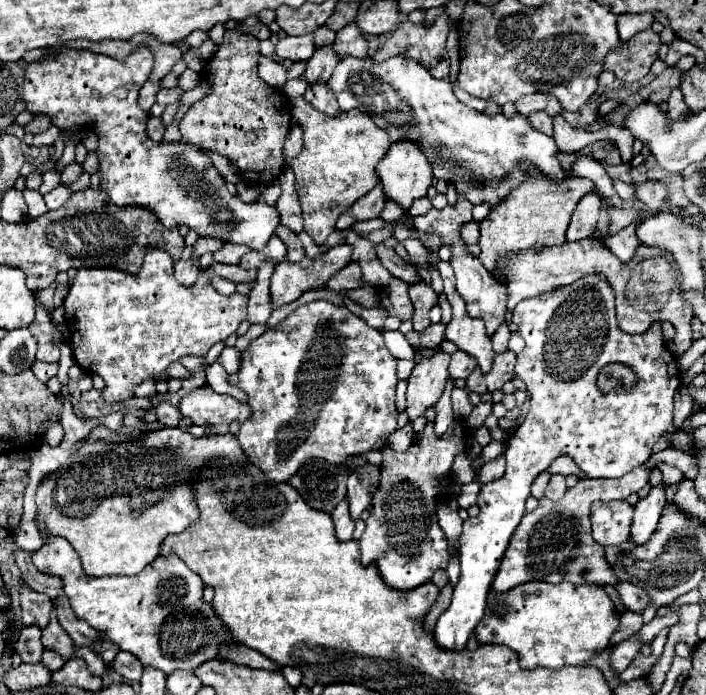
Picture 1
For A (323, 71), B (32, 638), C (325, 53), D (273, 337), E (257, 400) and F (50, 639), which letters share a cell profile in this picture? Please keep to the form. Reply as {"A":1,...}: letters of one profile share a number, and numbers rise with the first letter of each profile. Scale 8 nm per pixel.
{"A":1,"B":2,"C":1,"D":3,"E":3,"F":4}

